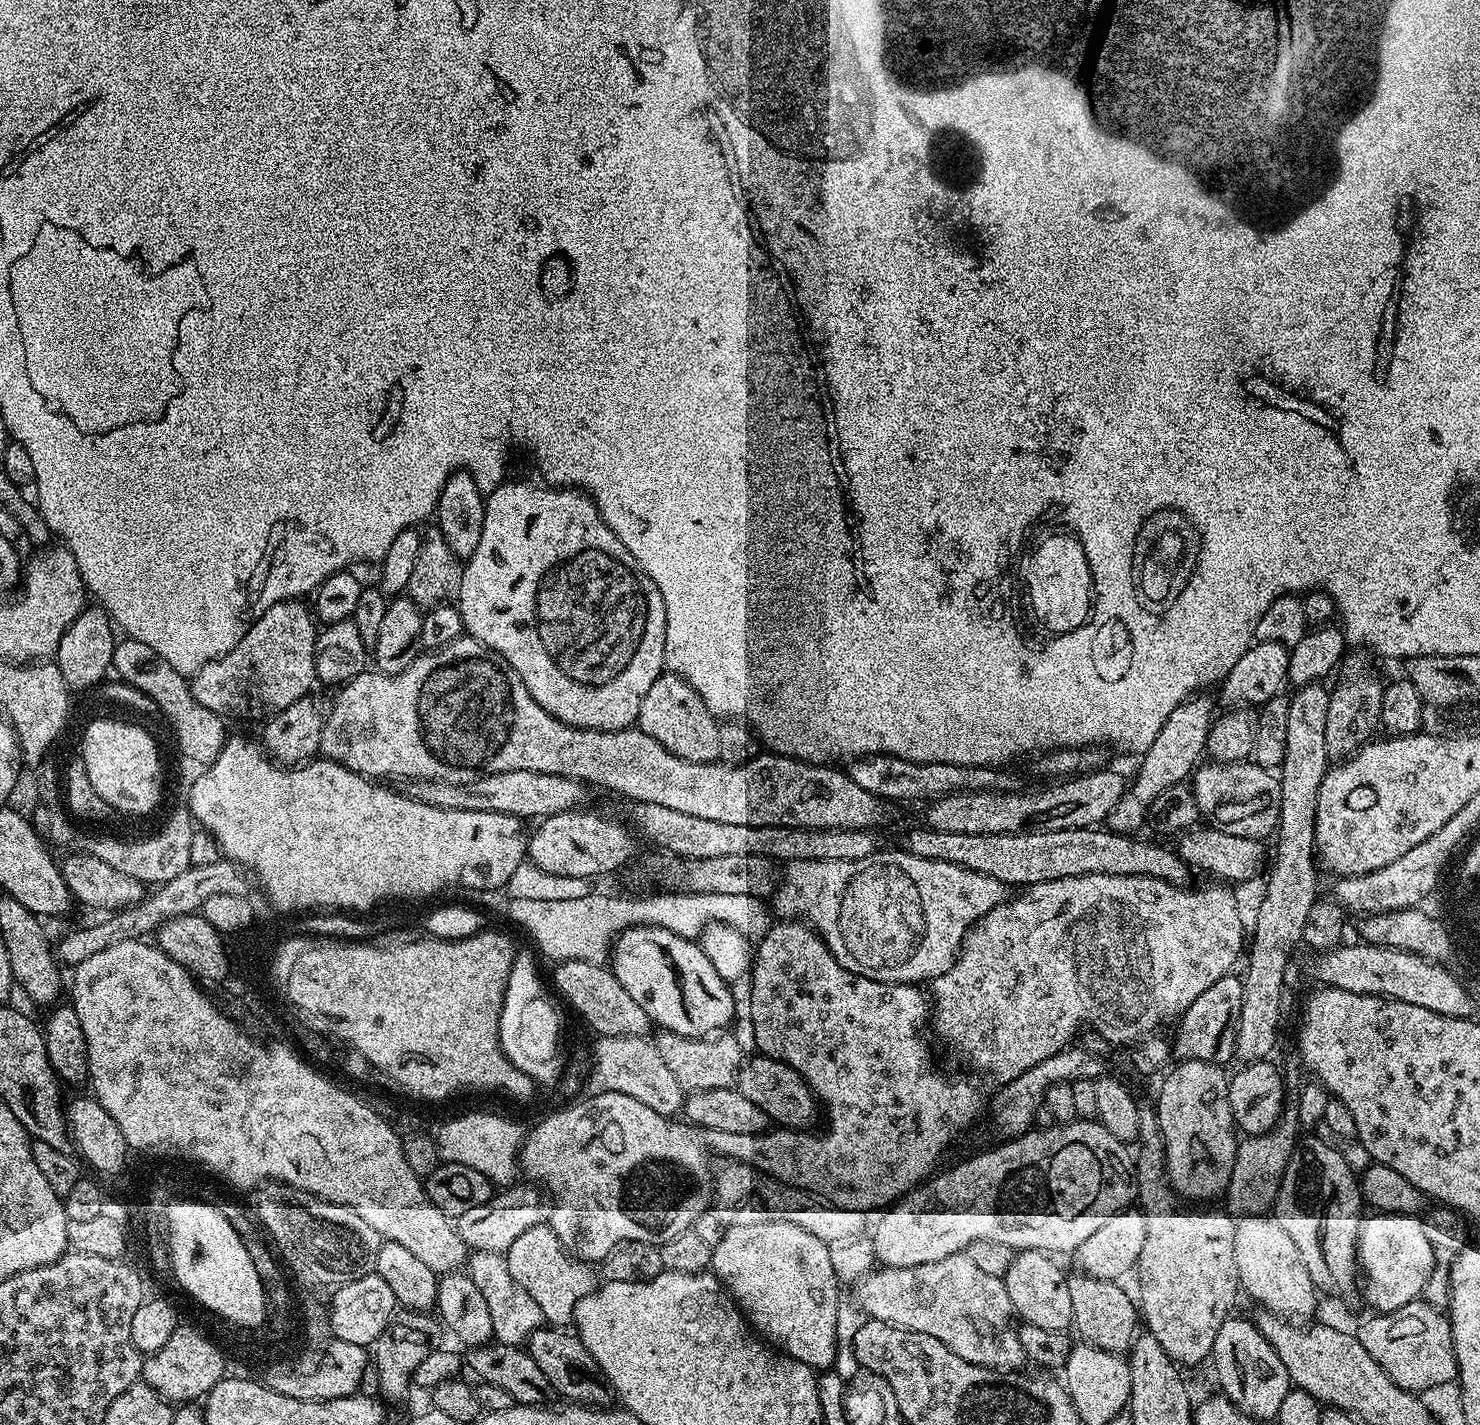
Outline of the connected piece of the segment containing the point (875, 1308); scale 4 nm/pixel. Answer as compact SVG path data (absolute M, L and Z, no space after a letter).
M967 1254L947 1256L936 1262L926 1262L922 1266L880 1266L864 1273L855 1281L854 1287L855 1303L865 1317L908 1331L917 1331L918 1334L930 1335L944 1343L969 1366L989 1370L1020 1370L1023 1369L1020 1367L1026 1364L1022 1342L1018 1342L1018 1334L1012 1324L1014 1313L1003 1279L994 1274L985 1274L981 1268L974 1266L974 1262L970 1262Z

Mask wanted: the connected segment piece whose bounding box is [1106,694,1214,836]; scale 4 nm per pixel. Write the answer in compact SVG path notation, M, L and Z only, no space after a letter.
M1196 694L1191 698L1182 701L1174 714L1166 718L1166 726L1158 730L1158 738L1148 747L1148 751L1143 753L1140 769L1136 772L1136 777L1131 777L1126 791L1122 798L1118 798L1118 806L1110 810L1106 821L1106 828L1109 832L1117 832L1123 836L1130 836L1139 833L1139 828L1149 823L1152 803L1162 790L1166 790L1175 784L1185 783L1196 771L1205 755L1208 746L1208 732L1212 729L1214 711L1212 712L1212 700L1208 696Z

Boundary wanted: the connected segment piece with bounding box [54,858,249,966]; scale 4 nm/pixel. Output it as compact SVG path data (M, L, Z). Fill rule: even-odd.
M222 858L218 862L210 862L210 866L191 865L186 871L176 878L170 878L161 883L153 896L145 895L140 903L131 907L117 910L107 918L100 920L97 924L92 924L89 928L76 928L73 932L68 932L61 938L60 944L55 945L54 951L57 961L61 965L75 966L86 962L86 958L91 958L93 954L98 954L106 946L114 946L123 940L137 939L140 932L151 933L160 927L162 921L169 916L191 916L199 913L200 907L206 902L206 898L214 898L214 894L238 894L245 895L249 890L245 869L239 864Z

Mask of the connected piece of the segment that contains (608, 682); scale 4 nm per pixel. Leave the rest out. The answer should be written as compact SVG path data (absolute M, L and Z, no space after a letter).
M505 479L504 483L490 493L484 502L484 525L478 550L467 557L462 574L462 586L458 597L460 617L464 631L480 644L486 645L507 660L509 666L526 682L526 690L556 720L569 724L571 728L593 728L599 732L617 732L636 724L638 710L642 710L642 698L646 698L650 686L665 671L664 647L666 646L666 606L658 586L650 582L647 574L634 562L634 554L622 546L618 534L606 526L591 496L583 490L571 486L545 486L543 483L531 484L528 480Z

